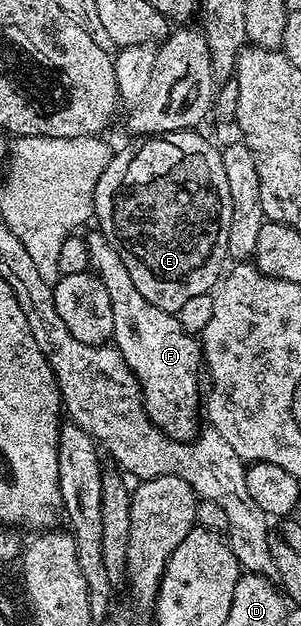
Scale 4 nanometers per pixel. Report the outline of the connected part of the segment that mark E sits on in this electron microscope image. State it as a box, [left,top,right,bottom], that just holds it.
[94,130,233,313]

